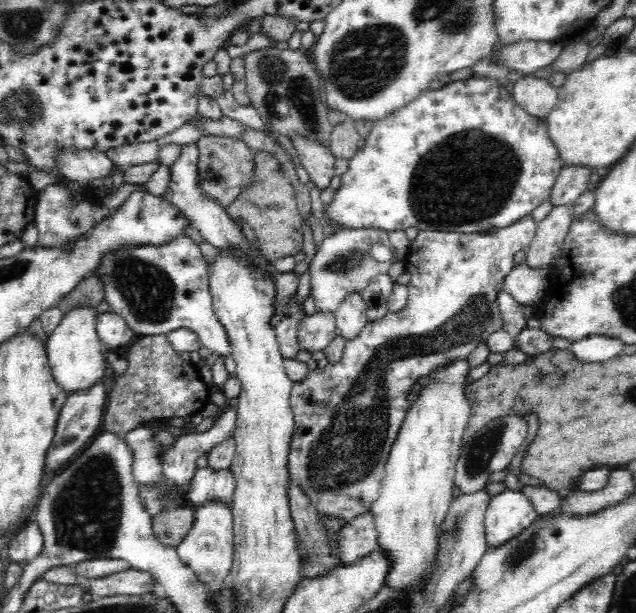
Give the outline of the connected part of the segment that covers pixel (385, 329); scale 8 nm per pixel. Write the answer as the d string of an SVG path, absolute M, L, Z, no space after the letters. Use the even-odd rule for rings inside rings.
M529 215L528 218L522 218L518 222L512 223L503 229L480 233L457 233L456 231L435 231L421 230L416 240L409 246L409 253L406 255L404 263L405 270L410 274L411 280L407 284L409 288L409 297L406 306L398 312L388 311L384 318L369 321L369 323L353 338L350 342L345 343L345 351L340 362L328 364L324 370L315 369L309 371L304 380L295 383L290 395L290 404L295 416L296 424L293 427L292 442L289 447L288 468L290 471L291 481L294 482L303 494L308 498L310 504L316 508L320 515L324 517L336 517L343 519L344 523L350 522L357 515L363 515L371 510L372 503L379 498L383 480L386 476L385 466L387 465L389 454L392 450L392 444L396 442L397 434L404 424L406 415L410 411L410 401L408 395L411 388L420 382L422 377L436 371L438 367L451 363L453 360L466 359L466 356L473 350L476 350L490 334L498 332L503 328L502 313L500 312L497 298L499 292L503 290L504 277L514 266L514 254L522 249L527 249L536 234L537 223Z

